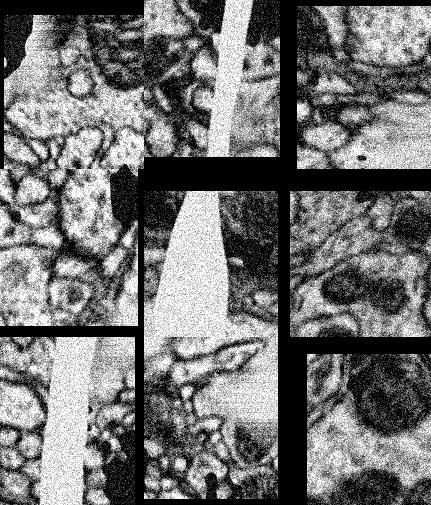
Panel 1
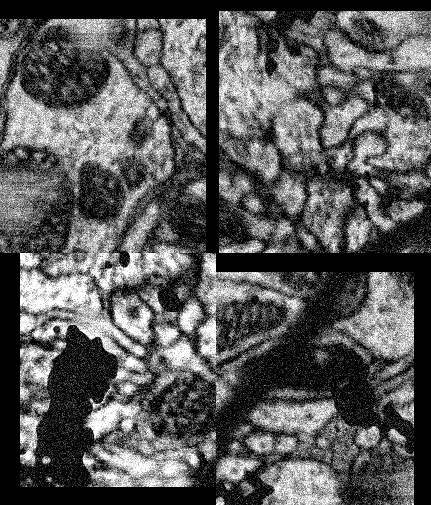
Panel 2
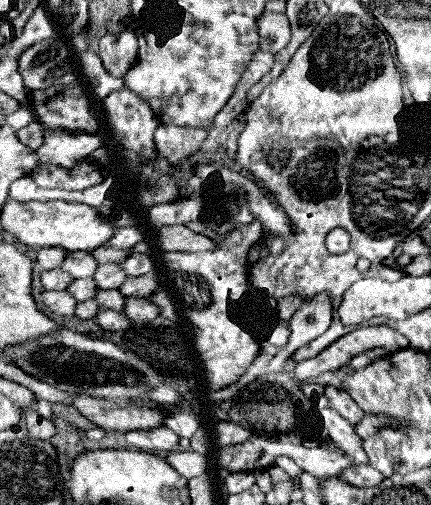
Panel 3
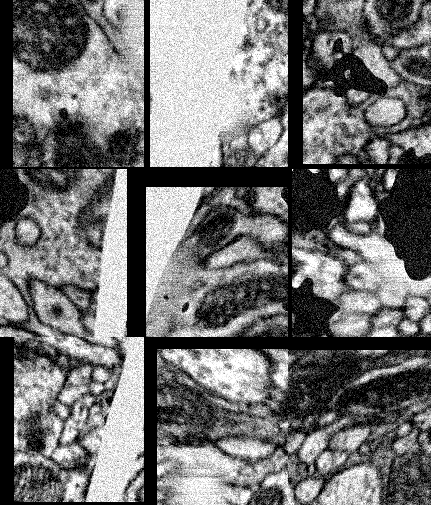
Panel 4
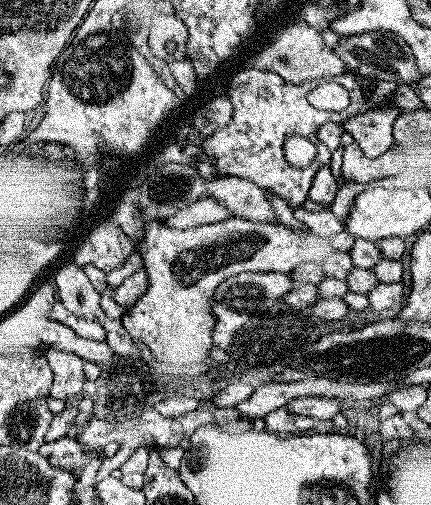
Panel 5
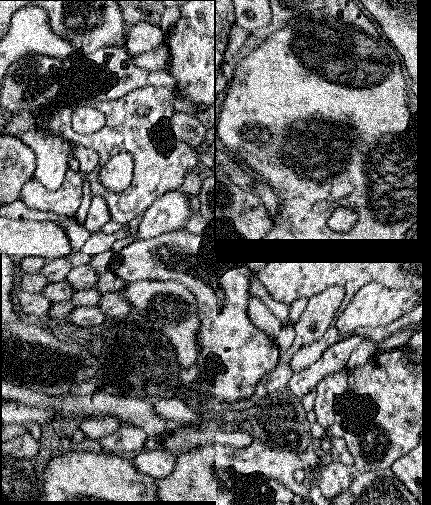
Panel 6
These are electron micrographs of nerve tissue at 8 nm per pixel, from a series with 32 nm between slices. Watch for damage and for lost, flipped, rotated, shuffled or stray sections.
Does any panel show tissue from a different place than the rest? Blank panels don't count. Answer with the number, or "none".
none

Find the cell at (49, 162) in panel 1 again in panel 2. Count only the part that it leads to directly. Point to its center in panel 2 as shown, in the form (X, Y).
(165, 333)

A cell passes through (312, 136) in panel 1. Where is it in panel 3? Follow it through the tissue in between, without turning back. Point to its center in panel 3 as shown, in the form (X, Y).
(189, 464)

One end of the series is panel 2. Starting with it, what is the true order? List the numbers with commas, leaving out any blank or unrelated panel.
2, 3, 4, 5, 6, 1

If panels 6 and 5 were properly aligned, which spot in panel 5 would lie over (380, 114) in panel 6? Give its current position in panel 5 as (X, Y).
(73, 125)

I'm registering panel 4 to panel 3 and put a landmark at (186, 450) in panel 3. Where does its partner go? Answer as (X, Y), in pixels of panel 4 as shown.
(311, 476)

